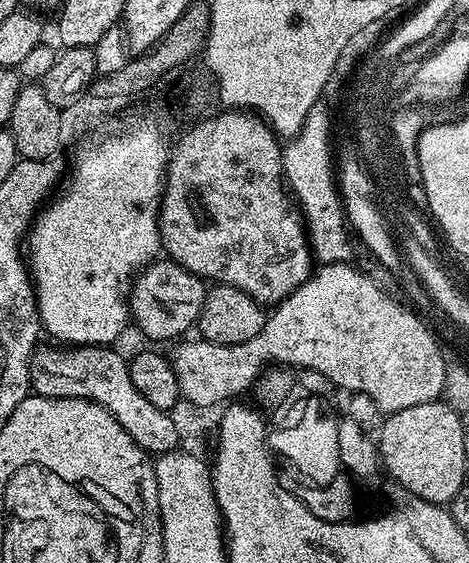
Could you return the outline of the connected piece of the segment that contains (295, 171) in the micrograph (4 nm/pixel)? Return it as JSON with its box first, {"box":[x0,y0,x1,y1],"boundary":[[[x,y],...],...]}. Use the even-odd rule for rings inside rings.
{"box":[281,103,354,264],"boundary":[[[324,103],[311,106],[297,135],[284,145],[281,171],[294,201],[301,209],[314,257],[321,264],[343,264],[354,259],[354,241],[351,239],[351,228],[347,223],[339,188],[330,185],[329,161],[326,159],[326,129],[330,125],[331,119]]]}

